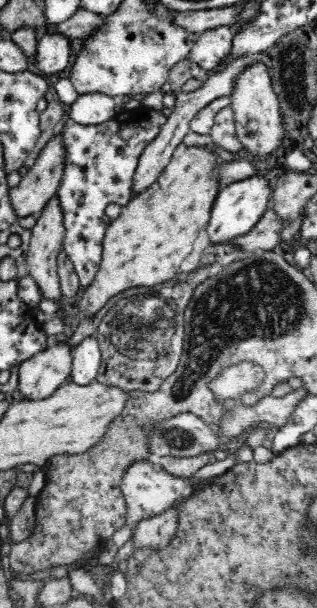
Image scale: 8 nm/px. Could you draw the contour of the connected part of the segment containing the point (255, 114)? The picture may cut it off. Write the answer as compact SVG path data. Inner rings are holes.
M253 60L237 77L230 91L230 106L235 119L237 137L243 147L243 153L253 158L265 155L279 148L284 131L281 125L280 104L271 83L268 68L261 60Z

